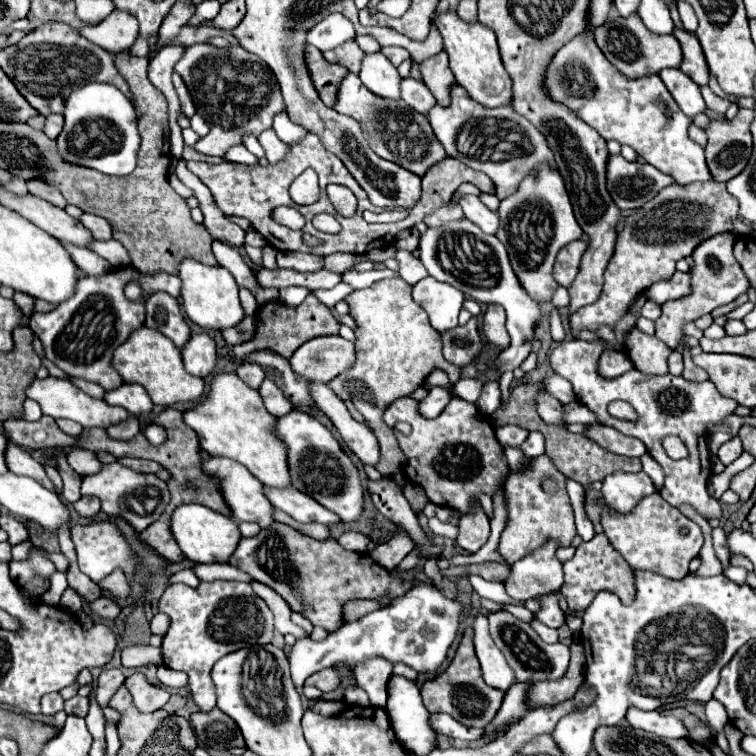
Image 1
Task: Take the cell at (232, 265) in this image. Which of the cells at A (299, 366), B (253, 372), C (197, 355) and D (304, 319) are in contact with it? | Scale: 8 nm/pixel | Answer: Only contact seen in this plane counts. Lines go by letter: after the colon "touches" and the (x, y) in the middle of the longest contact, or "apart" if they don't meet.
A: apart
B: apart
C: apart
D: touches (268, 301)

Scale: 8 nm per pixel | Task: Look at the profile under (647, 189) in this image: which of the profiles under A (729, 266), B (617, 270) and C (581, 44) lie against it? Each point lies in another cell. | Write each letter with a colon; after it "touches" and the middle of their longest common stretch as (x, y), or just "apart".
A: apart
B: touches (653, 196)
C: touches (661, 171)

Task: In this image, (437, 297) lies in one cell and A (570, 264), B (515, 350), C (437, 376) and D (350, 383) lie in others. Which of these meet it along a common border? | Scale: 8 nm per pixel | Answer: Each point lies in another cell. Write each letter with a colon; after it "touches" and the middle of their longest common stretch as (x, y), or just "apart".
A: apart
B: touches (450, 284)
C: apart
D: touches (425, 311)

